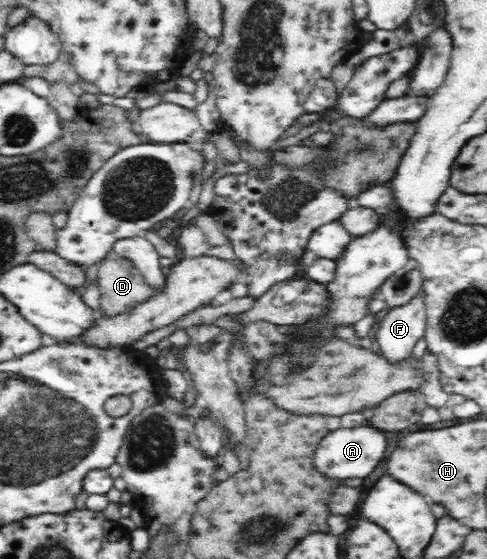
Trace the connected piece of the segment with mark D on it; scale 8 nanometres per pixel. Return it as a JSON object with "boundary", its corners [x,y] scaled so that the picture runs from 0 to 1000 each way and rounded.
{"boundary":[[[224,458],[201,472],[197,512],[205,528],[205,547],[211,565],[234,567],[275,553],[285,544],[306,538],[320,524],[298,503],[296,494],[275,474],[275,469],[257,460]]]}

